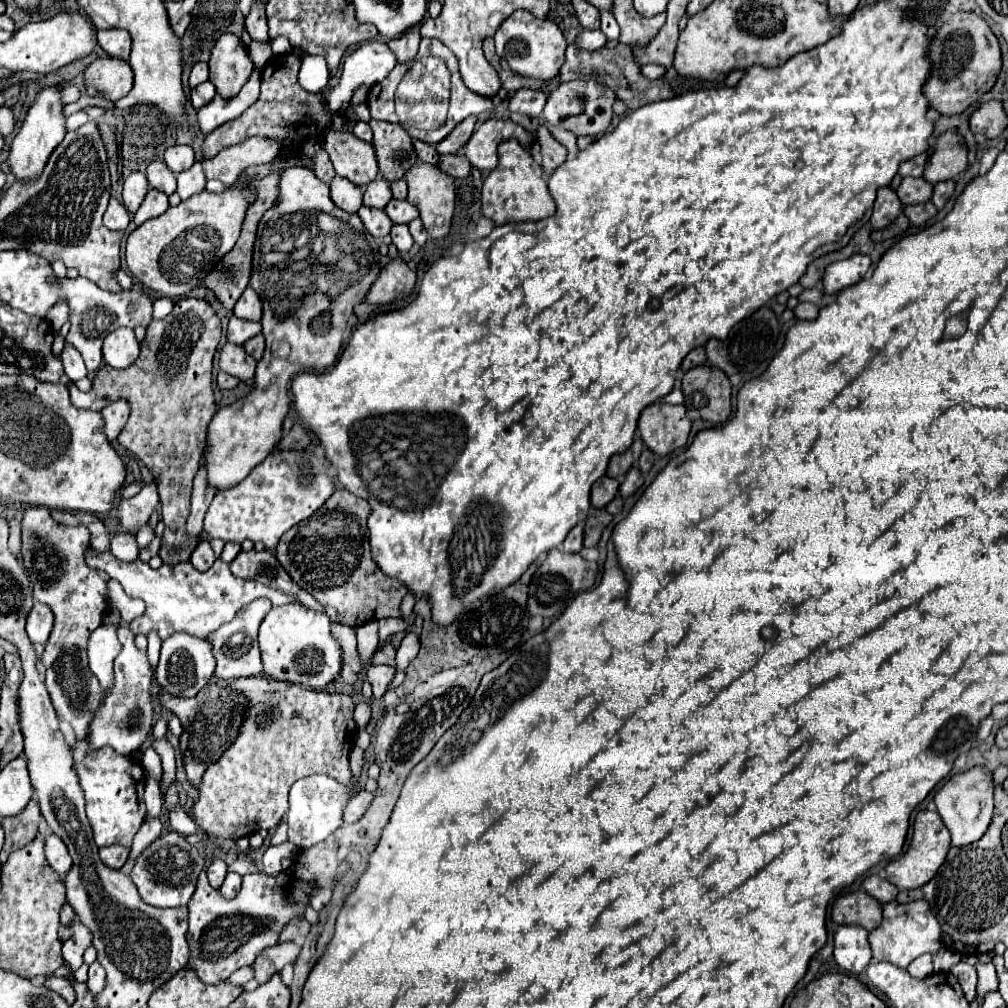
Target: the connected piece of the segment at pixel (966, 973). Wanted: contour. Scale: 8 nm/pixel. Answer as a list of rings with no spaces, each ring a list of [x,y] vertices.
[[[956,963],[950,973],[960,981],[966,1001],[972,1003],[976,999],[976,969],[968,963]]]

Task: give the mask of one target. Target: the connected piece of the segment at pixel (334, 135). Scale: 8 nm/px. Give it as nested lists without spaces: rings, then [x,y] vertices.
[[[326,131],[318,137],[322,149],[330,155],[330,161],[338,175],[348,181],[366,187],[378,175],[378,163],[374,147],[356,139],[350,131]]]

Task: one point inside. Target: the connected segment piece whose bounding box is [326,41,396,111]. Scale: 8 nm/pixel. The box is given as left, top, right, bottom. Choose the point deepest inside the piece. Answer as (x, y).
(370, 63)

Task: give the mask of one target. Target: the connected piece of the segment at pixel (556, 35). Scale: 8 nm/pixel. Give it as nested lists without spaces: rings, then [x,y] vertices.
[[[518,9],[514,11],[494,33],[496,41],[496,53],[508,61],[510,69],[536,79],[554,79],[560,73],[560,67],[564,63],[564,51],[566,51],[566,39],[560,31],[560,27],[550,19],[538,19],[530,11]]]

